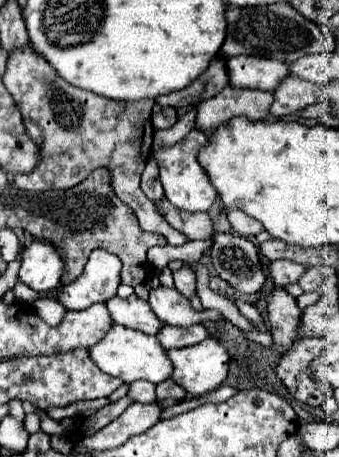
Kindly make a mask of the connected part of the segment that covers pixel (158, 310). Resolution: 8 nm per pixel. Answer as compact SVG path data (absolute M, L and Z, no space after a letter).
M157 285L149 289L149 305L153 313L165 321L165 325L175 325L175 327L187 327L203 321L225 321L225 317L217 309L205 309L205 311L195 311L185 295L181 295L175 287L165 287Z

